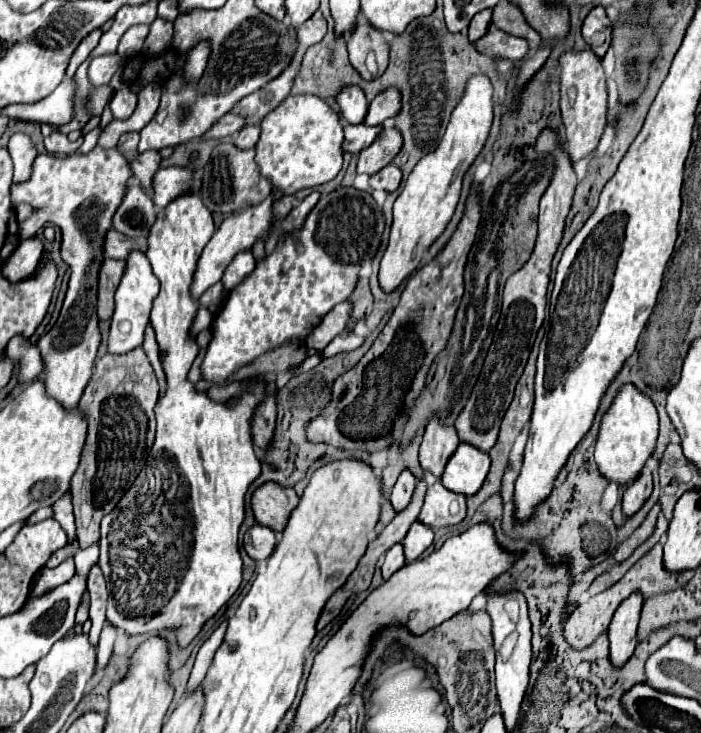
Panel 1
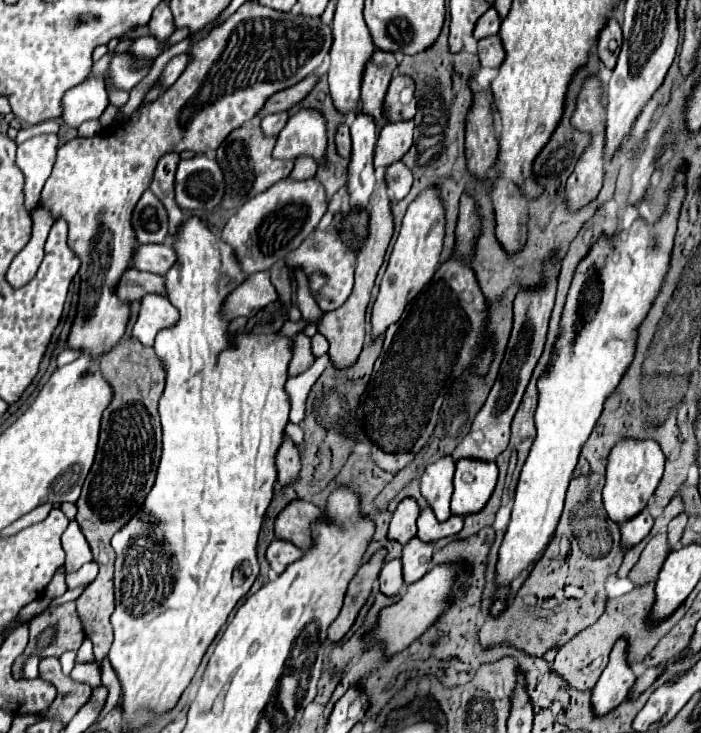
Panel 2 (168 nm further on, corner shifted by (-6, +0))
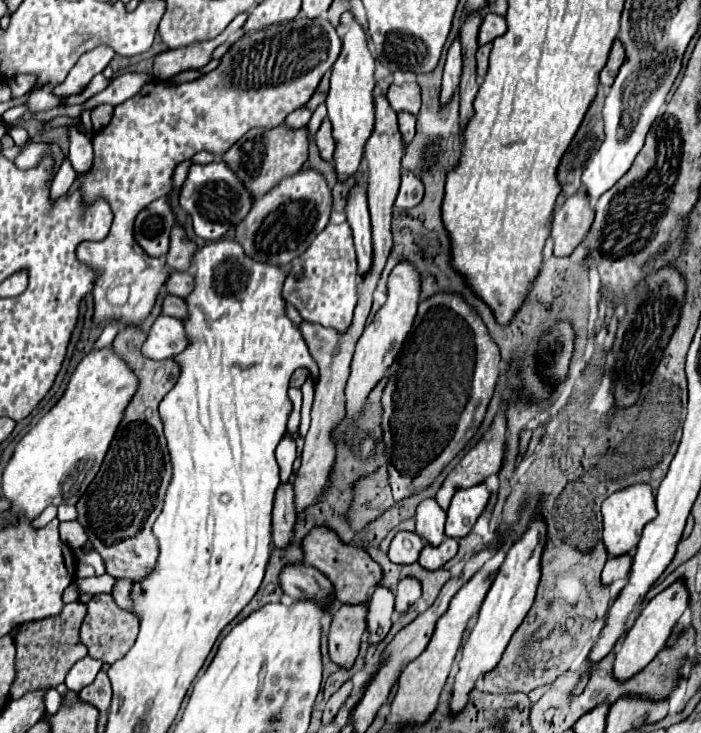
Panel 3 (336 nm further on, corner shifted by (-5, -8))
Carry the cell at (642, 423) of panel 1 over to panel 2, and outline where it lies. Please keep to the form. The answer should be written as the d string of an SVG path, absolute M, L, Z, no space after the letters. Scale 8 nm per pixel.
M634 439L620 441L612 449L608 457L608 467L606 467L604 507L606 507L608 517L614 523L622 525L624 521L640 513L648 505L652 493L656 491L662 471L664 471L664 455L656 441L634 441Z

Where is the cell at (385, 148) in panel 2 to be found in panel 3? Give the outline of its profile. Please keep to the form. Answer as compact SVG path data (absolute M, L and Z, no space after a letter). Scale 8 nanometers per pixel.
M399 113L399 131L403 135L403 145L407 147L415 137L415 117L409 113Z

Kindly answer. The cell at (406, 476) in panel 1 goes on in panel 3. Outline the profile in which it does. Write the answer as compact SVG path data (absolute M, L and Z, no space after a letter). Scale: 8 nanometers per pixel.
M399 531L389 545L389 559L393 563L413 563L423 549L423 539L413 531Z

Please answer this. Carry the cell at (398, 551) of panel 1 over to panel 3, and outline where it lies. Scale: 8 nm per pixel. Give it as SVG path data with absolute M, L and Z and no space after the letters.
M379 585L369 599L369 613L367 613L367 629L371 631L369 643L379 643L391 629L391 617L395 611L395 595L389 587Z

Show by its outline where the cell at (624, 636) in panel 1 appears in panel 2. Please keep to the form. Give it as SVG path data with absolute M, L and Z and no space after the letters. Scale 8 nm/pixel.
M618 641L610 653L610 663L592 689L592 709L596 717L604 717L608 711L614 711L624 699L630 687L634 685L636 675L626 663L626 645Z

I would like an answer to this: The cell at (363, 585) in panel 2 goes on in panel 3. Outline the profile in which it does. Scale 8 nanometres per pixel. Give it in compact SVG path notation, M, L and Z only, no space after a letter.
M367 603L341 605L333 613L331 621L329 657L341 667L351 667L359 653L359 641L365 629L367 629Z

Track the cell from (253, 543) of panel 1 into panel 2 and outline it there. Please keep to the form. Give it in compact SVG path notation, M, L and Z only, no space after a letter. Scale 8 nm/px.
M272 541L272 545L268 547L268 563L274 569L274 573L284 573L284 567L288 567L288 563L294 563L296 559L300 559L300 555L304 555L302 549L298 549L296 545L288 543L288 541Z

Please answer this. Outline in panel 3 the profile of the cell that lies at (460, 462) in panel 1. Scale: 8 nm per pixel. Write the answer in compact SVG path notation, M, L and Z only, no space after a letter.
M485 483L473 485L469 489L457 489L457 493L451 499L451 505L447 509L447 525L445 525L445 535L447 537L465 537L475 521L481 517L489 503L489 489Z

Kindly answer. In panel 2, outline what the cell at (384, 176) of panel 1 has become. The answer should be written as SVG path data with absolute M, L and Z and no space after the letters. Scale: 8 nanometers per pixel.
M402 161L392 163L390 167L386 167L386 175L384 175L384 181L388 185L388 195L396 201L404 199L410 193L412 179L414 179L412 171Z

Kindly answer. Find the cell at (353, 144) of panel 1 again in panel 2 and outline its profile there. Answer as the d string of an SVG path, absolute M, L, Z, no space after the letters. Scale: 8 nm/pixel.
M346 123L338 125L336 135L334 135L334 143L336 143L336 151L340 157L350 157L350 129Z

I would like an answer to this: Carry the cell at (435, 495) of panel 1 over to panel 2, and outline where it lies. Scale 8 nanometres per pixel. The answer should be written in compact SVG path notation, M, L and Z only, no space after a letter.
M426 507L422 511L422 515L418 517L418 537L420 537L420 541L434 543L438 539L456 535L462 529L462 523L464 523L464 519L456 517L456 515L452 515L446 523L438 523L436 517L432 515L432 511Z

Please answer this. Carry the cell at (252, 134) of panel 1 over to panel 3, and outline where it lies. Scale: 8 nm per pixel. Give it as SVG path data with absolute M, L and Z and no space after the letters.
M299 107L291 115L287 115L287 119L285 119L283 125L291 127L291 129L301 129L301 127L305 127L309 123L309 119L311 119L311 111L307 107Z

